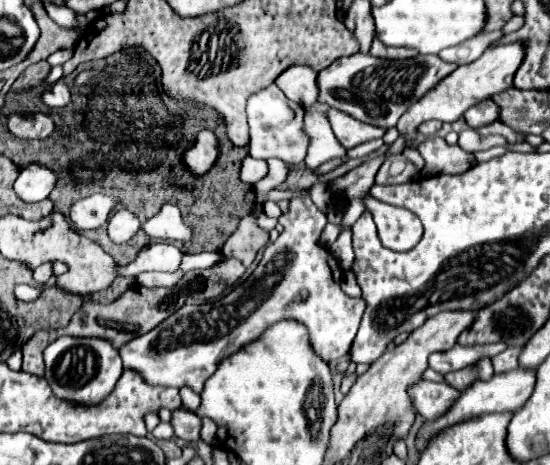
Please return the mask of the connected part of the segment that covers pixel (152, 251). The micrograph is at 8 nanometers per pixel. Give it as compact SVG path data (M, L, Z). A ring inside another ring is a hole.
M156 242L156 244L144 246L134 262L130 262L128 266L120 266L120 272L124 272L124 276L134 276L146 270L174 272L180 264L180 258L182 258L182 252L176 246L168 242Z

